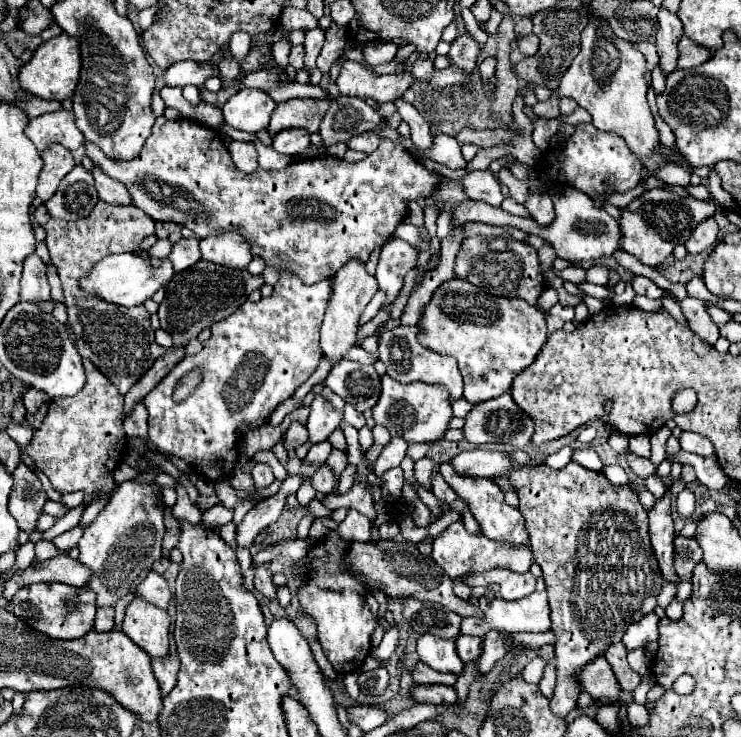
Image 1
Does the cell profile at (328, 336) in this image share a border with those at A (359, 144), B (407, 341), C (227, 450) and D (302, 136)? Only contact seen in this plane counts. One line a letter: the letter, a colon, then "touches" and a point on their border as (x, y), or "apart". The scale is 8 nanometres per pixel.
A: apart
B: apart
C: touches (323, 317)
D: apart

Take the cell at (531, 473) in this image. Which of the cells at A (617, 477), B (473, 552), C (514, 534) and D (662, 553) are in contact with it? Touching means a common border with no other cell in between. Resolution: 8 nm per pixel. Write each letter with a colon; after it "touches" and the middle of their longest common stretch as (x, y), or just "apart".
A: touches (610, 481)
B: touches (532, 553)
C: touches (524, 524)
D: touches (653, 548)

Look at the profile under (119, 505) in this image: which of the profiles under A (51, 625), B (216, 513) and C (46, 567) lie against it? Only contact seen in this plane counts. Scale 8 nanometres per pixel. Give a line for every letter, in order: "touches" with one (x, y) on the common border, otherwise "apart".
A: touches (94, 594)
B: apart
C: touches (89, 569)

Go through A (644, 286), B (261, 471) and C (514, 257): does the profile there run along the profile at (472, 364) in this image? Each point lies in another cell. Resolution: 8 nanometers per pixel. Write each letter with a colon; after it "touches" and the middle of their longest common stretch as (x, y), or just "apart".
A: apart
B: apart
C: touches (493, 293)

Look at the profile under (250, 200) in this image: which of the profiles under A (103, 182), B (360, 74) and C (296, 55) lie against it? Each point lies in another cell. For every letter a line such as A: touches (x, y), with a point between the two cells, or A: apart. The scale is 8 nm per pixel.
A: touches (115, 179)
B: apart
C: apart

